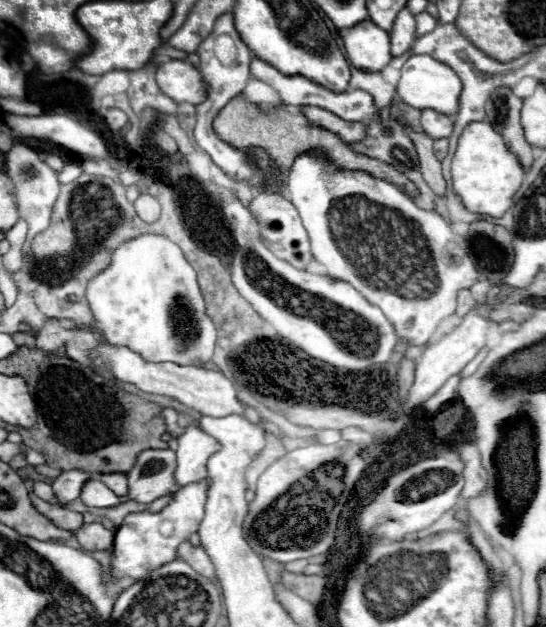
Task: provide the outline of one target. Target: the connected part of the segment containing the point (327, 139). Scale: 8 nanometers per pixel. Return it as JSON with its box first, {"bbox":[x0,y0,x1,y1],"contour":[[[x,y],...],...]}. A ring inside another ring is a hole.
{"bbox":[213,94,417,192],"contour":[[[237,94],[235,98],[231,98],[227,102],[225,108],[221,108],[221,112],[213,120],[213,130],[225,142],[229,142],[237,148],[255,148],[255,146],[265,148],[269,152],[269,156],[273,156],[273,160],[277,160],[277,164],[281,164],[281,168],[285,168],[285,172],[289,170],[289,164],[293,164],[293,156],[297,156],[297,152],[307,152],[309,148],[317,148],[317,150],[325,152],[325,156],[329,156],[339,168],[365,170],[377,178],[383,178],[383,180],[389,180],[397,186],[403,186],[407,192],[417,192],[415,186],[401,172],[397,172],[391,164],[385,164],[381,160],[353,152],[351,146],[345,144],[337,134],[309,124],[309,120],[301,112],[289,114],[285,108],[277,108],[275,112],[263,112],[257,104],[247,102],[243,98],[243,94]]]}

